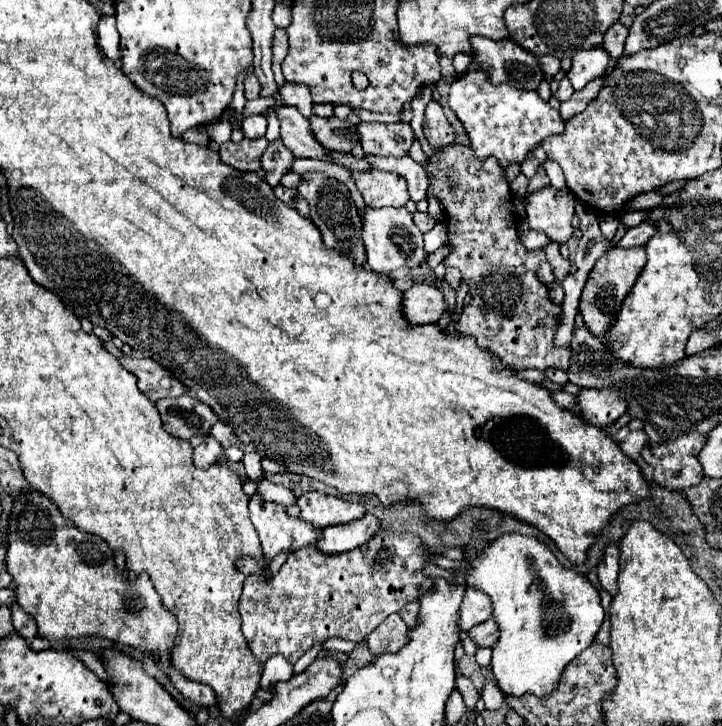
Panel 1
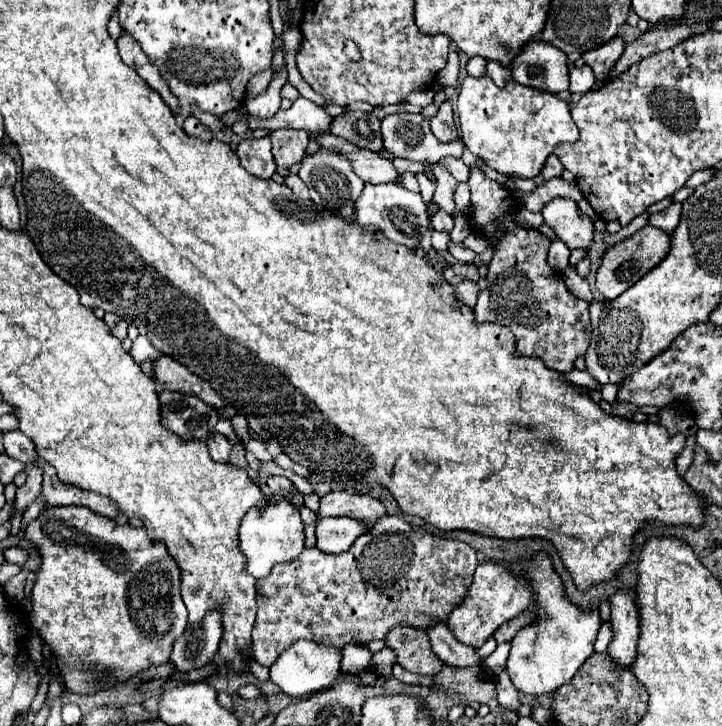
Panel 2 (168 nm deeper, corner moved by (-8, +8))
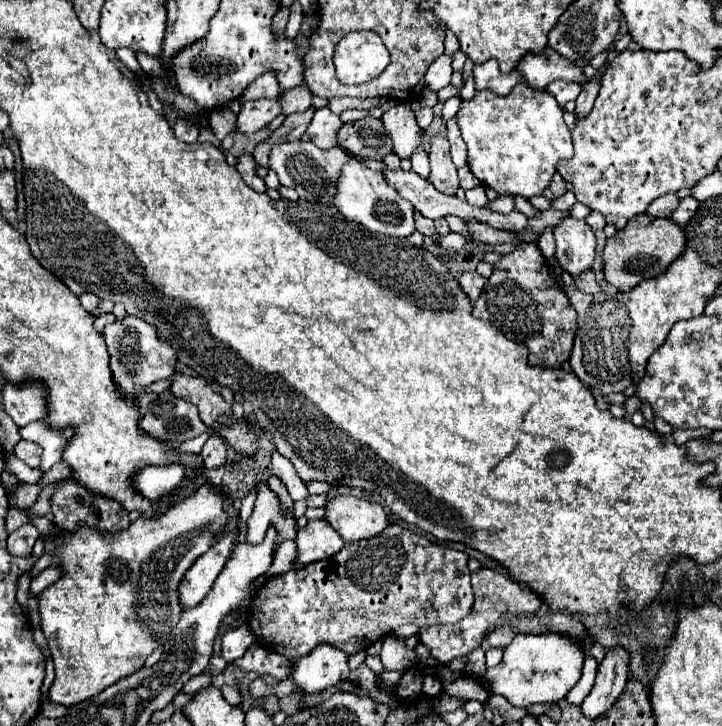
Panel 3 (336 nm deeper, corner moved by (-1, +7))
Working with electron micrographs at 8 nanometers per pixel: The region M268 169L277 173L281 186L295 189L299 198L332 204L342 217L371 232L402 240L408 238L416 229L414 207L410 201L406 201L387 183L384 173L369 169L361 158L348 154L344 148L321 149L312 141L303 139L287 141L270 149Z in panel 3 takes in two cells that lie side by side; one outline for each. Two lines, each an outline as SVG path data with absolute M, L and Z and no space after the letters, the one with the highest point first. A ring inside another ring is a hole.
M296 139L274 145L268 155L268 169L277 173L281 186L297 191L299 198L310 202L332 204L336 193L337 177L340 177L343 164L349 159L344 148L321 149L312 143Z
M348 154L348 157L341 168L340 177L337 177L336 193L332 201L334 208L348 221L358 223L371 232L399 240L408 238L416 229L413 205L387 183L384 173L369 169L356 155Z

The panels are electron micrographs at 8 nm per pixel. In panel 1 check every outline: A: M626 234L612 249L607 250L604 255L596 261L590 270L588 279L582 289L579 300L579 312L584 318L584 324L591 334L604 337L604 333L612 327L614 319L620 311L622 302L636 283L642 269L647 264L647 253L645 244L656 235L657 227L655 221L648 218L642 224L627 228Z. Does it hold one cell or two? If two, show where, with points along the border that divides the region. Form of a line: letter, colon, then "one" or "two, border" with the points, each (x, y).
A: two, border (617, 245), (621, 247), (644, 246)

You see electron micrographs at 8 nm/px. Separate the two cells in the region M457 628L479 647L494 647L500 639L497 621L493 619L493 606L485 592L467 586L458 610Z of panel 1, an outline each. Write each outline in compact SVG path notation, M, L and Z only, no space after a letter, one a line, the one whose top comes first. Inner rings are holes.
M467 586L464 599L458 610L457 628L462 634L467 634L471 628L493 619L493 606L485 592L474 586Z
M488 619L483 624L471 628L466 635L479 647L494 647L500 639L499 625L495 619Z

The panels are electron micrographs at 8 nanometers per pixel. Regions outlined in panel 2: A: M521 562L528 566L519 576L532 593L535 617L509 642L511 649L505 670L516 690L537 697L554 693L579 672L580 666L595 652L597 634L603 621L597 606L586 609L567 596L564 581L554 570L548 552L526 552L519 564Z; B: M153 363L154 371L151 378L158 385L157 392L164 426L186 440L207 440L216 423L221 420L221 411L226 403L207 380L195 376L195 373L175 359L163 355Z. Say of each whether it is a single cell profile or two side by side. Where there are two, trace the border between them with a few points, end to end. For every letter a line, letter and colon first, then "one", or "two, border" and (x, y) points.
A: one
B: two, border (158, 388), (197, 395), (220, 411)

